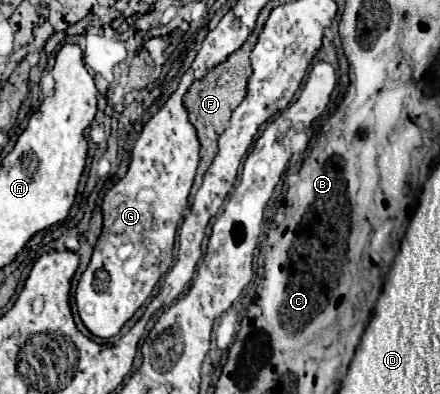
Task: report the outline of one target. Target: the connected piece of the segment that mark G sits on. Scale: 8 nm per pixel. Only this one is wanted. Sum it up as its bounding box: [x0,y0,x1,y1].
[77,76,201,338]

